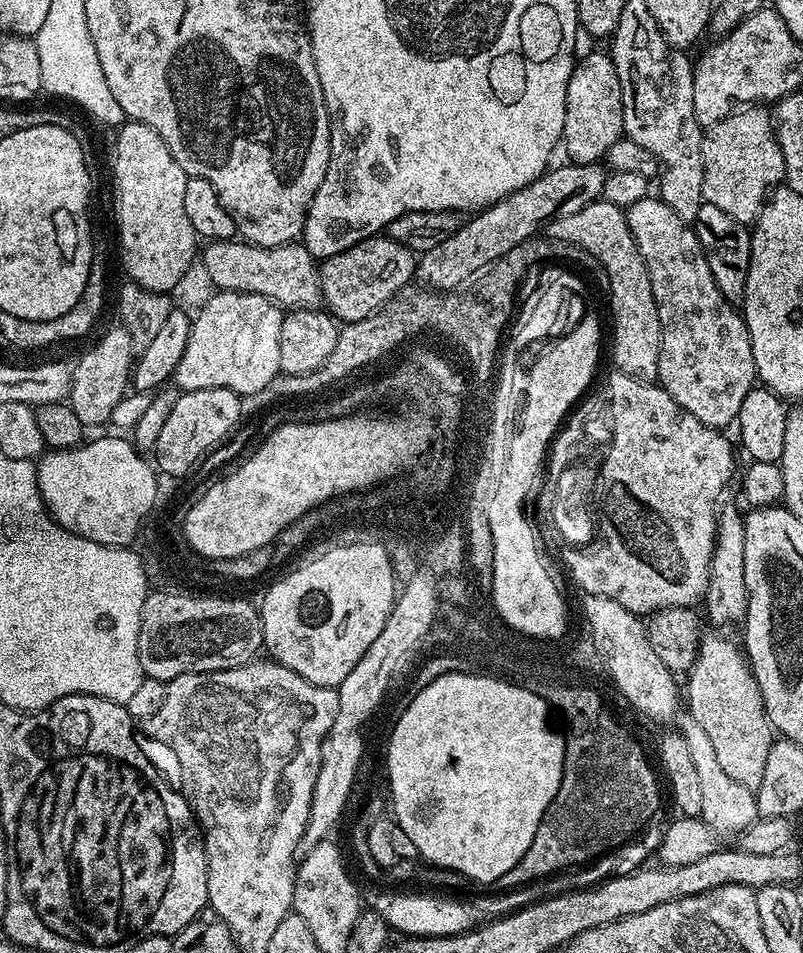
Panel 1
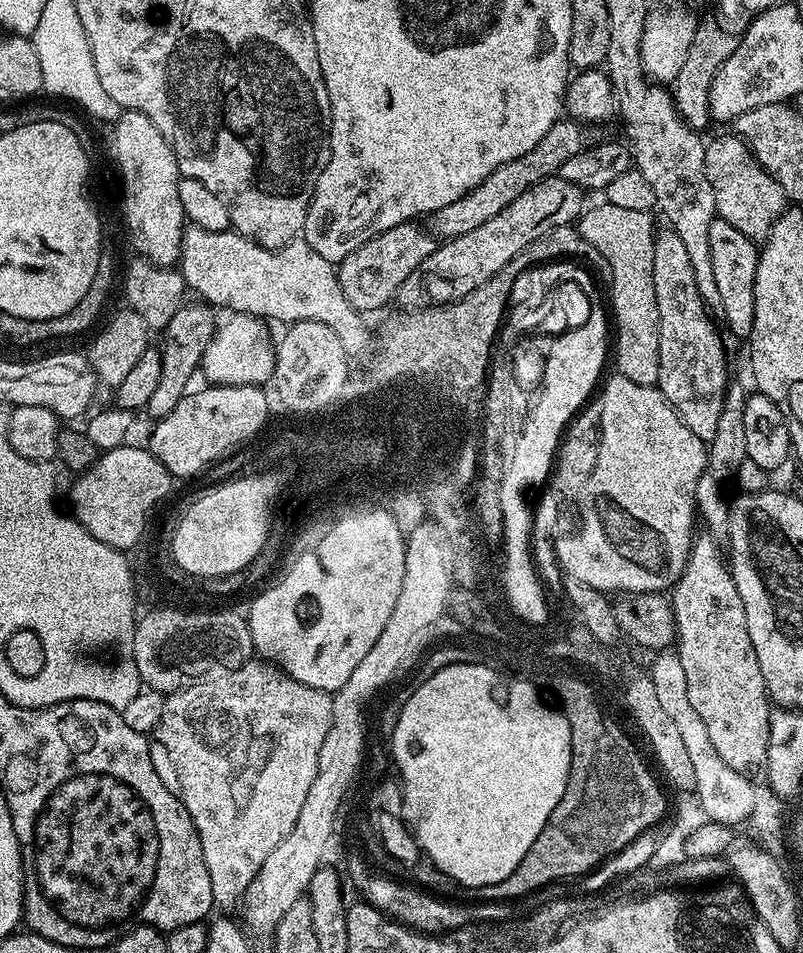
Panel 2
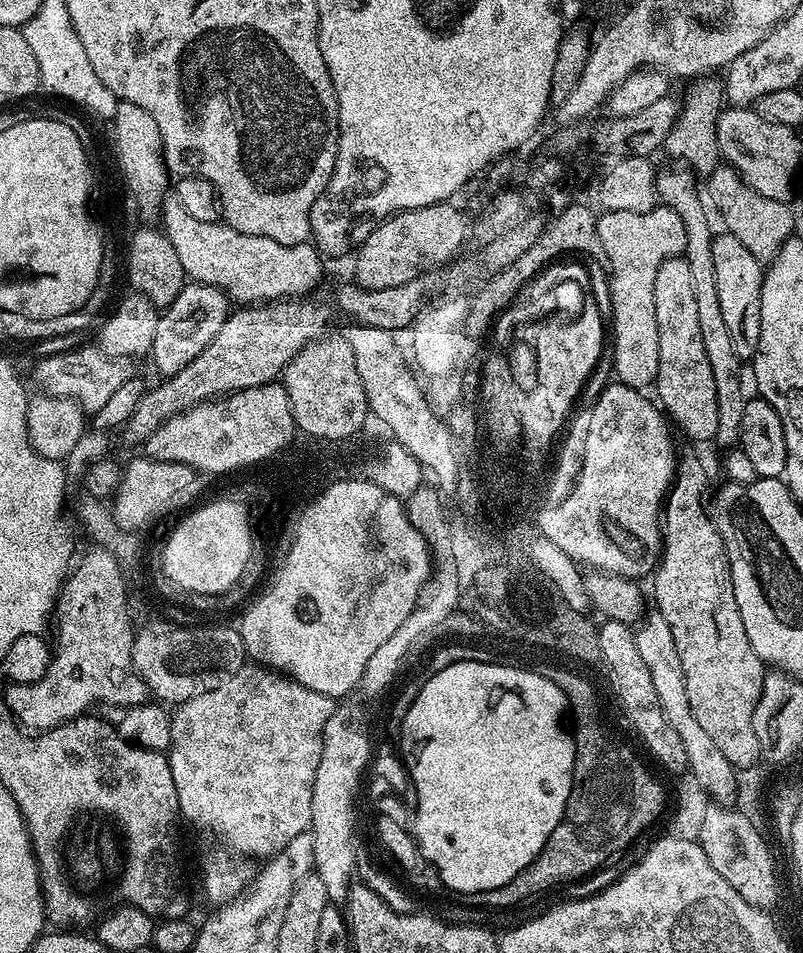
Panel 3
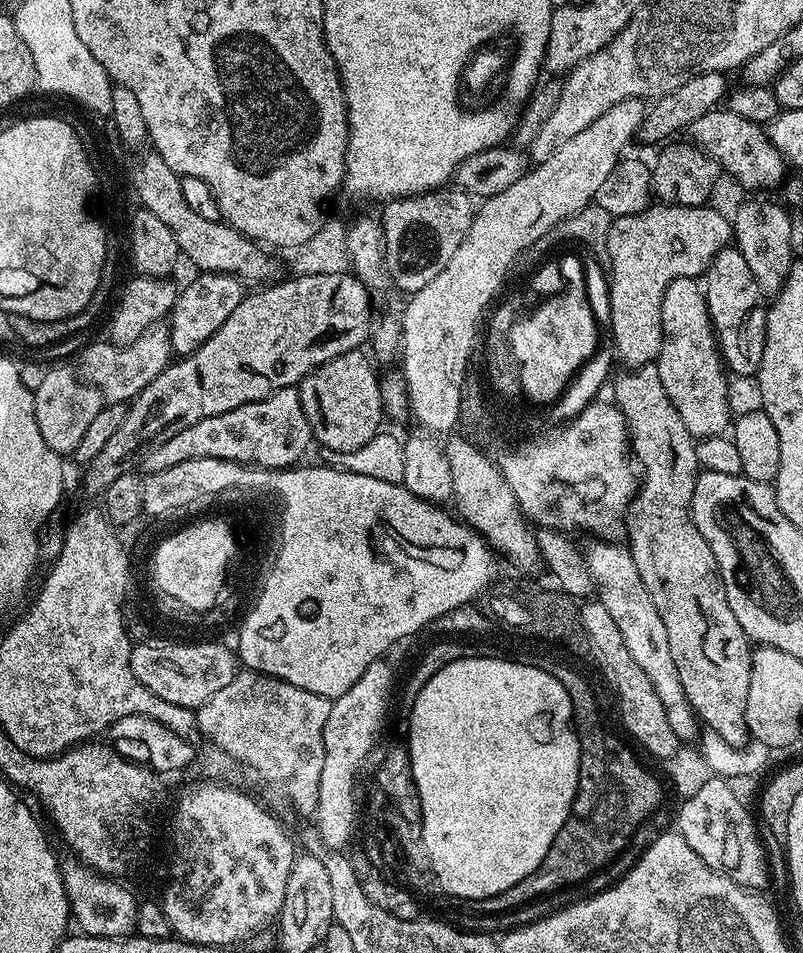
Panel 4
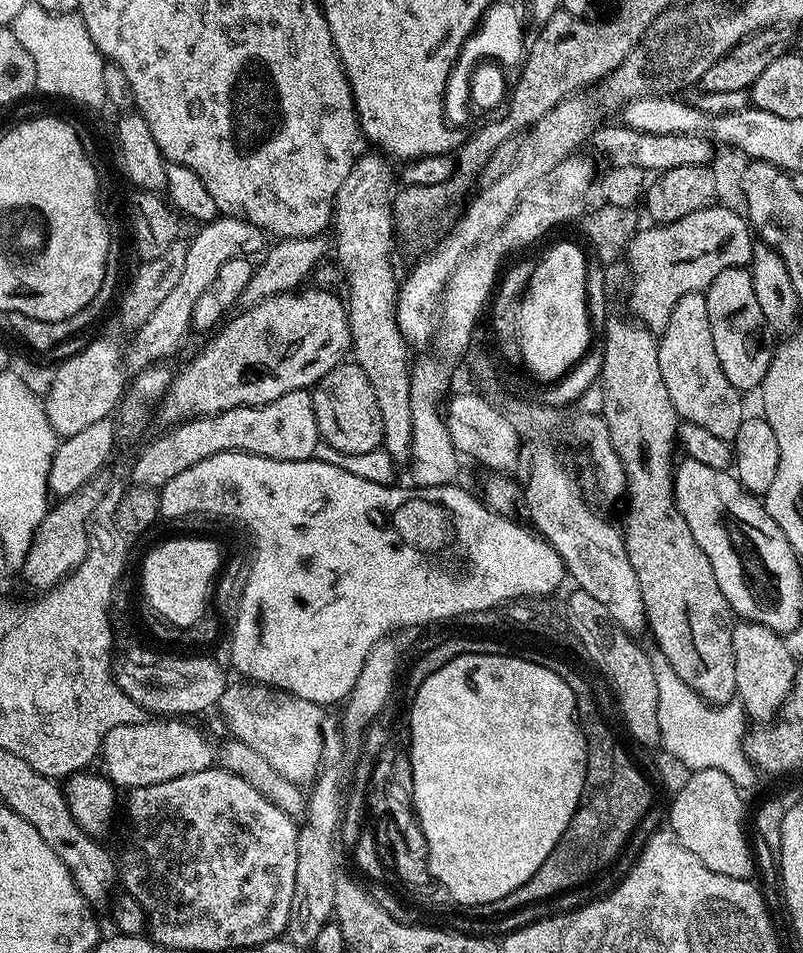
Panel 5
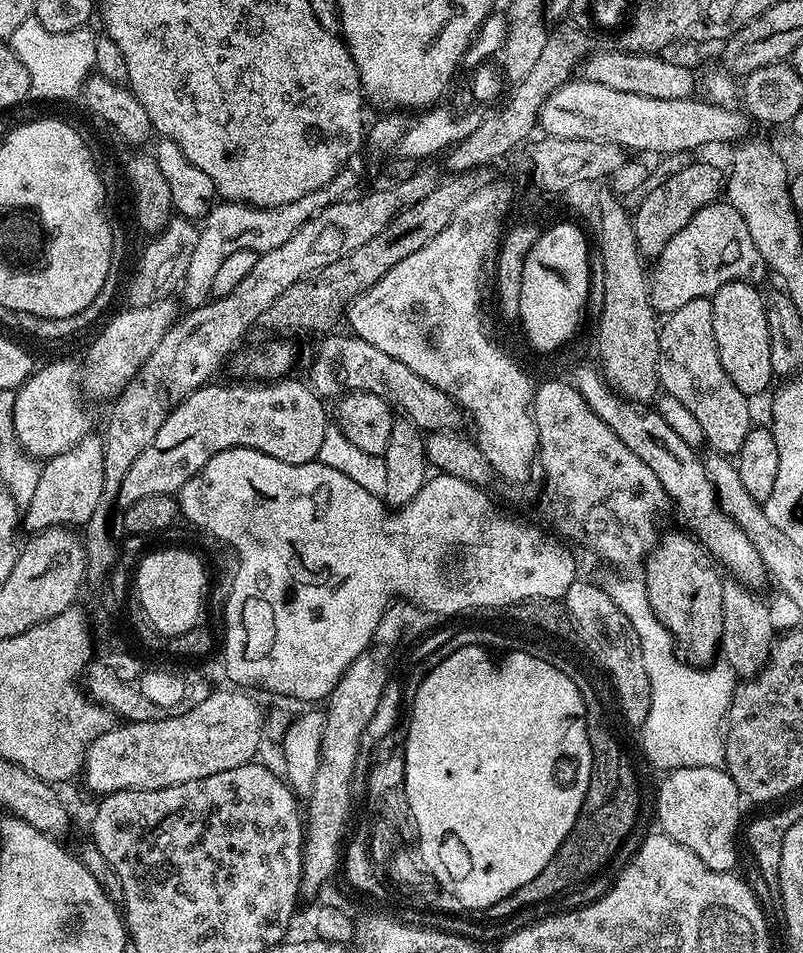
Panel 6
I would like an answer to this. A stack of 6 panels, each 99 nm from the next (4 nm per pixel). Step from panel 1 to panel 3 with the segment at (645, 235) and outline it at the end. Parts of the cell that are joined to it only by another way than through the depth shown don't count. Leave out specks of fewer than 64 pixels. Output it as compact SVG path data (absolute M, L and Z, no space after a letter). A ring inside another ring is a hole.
M670 256L662 262L662 266L658 266L658 275L654 278L654 318L658 322L655 399L670 417L671 423L675 427L677 424L690 439L715 441L718 430L718 394L714 394L714 370L710 370L710 358L706 358L706 346L702 346L702 330L698 330L698 313L694 303L690 266L683 256Z

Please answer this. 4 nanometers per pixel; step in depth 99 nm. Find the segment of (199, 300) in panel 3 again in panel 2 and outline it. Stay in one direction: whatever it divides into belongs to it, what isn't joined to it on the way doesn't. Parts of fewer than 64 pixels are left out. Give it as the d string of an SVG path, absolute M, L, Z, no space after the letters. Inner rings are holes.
M203 302L195 303L181 304L178 314L174 314L174 318L170 318L170 322L162 330L164 345L159 345L158 348L162 362L162 374L158 377L158 387L154 390L146 409L147 415L152 415L153 421L170 414L170 410L174 410L174 406L178 406L180 399L189 391L188 383L191 382L192 375L197 375L203 354L217 330L218 317L215 316L217 313Z

